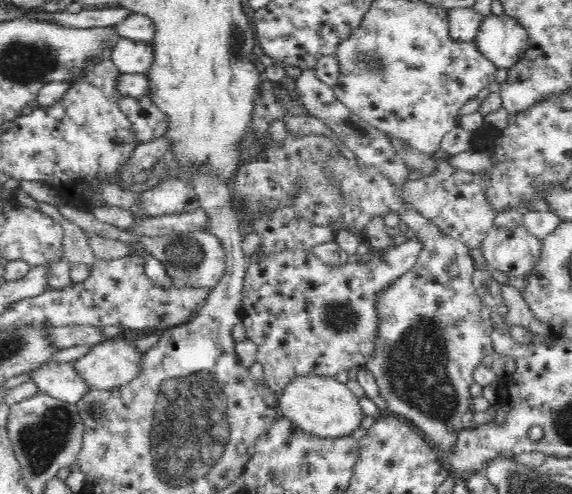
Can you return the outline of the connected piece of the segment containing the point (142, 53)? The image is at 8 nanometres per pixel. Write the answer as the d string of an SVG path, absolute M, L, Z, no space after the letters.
M121 37L111 58L123 75L145 74L153 66L155 53L152 43Z

